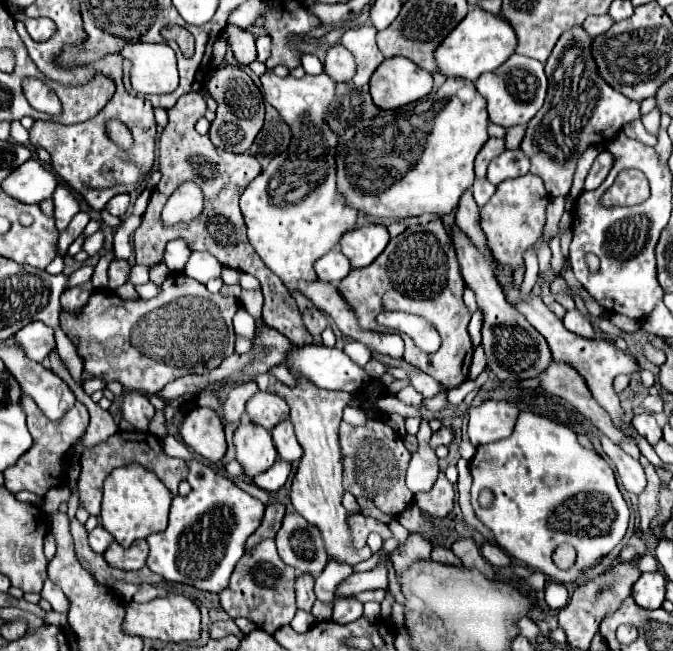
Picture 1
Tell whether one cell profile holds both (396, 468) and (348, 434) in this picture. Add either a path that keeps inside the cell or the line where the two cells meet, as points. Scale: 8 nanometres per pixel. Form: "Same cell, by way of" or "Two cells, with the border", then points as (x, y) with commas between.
Same cell, by way of (373, 448)

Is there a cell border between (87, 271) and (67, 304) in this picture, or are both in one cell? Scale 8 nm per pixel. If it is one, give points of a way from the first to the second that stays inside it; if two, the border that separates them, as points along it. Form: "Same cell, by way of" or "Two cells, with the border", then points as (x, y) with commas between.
Two cells, with the border (68, 289), (69, 290), (70, 288), (75, 288), (76, 286), (80, 286), (80, 284), (85, 284), (91, 281)

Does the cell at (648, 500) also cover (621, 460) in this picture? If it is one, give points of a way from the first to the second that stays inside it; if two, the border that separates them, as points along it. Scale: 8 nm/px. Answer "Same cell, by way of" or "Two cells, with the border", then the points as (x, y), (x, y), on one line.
Two cells, with the border (638, 496), (644, 491), (644, 488), (646, 488), (647, 484), (645, 470), (639, 459)

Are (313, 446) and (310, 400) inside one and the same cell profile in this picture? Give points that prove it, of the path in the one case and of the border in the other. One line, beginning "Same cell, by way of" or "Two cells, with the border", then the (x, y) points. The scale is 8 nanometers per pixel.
Same cell, by way of (315, 423)

